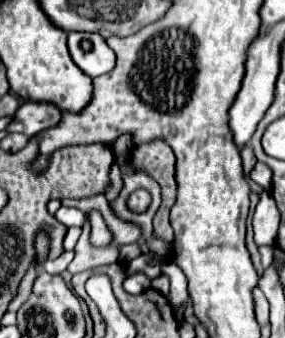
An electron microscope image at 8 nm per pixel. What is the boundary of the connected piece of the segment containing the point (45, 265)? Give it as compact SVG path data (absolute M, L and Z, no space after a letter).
M41 233L37 239L39 239L39 249L37 249L37 266L51 275L59 275L64 272L74 259L75 252L64 251L57 259L49 260L45 257L45 253L47 253L47 245L49 245L47 237Z

